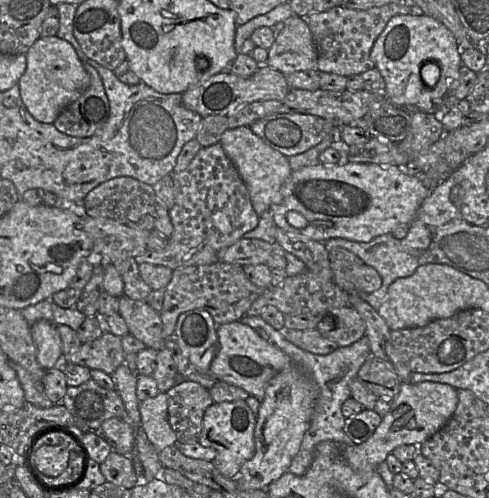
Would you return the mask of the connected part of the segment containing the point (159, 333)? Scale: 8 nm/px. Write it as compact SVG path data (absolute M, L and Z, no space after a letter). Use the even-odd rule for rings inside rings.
M122 295L119 297L118 312L125 320L129 333L141 340L146 347L159 351L166 346L160 313L147 301Z

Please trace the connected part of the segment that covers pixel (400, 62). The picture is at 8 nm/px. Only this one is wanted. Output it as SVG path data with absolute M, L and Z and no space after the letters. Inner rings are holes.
M396 15L387 23L385 29L375 41L370 58L380 71L386 83L384 96L394 105L410 105L409 90L413 85L415 98L415 85L422 83L420 71L428 62L435 62L439 66L439 80L443 98L448 95L449 88L455 80L459 79L462 65L461 51L452 32L436 19L425 15Z

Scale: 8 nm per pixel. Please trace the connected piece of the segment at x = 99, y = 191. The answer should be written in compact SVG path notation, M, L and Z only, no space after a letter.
M128 176L115 177L92 189L83 199L85 213L91 217L127 219L138 222L150 214L155 218L155 229L170 238L173 225L169 209L156 196L153 186Z

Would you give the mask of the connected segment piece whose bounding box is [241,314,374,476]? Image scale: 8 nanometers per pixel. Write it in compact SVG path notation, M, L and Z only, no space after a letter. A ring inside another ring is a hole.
M246 314L241 321L254 328L263 339L269 340L270 343L281 349L291 358L294 365L313 378L319 386L319 396L314 405L310 425L303 436L299 451L289 467L292 474L302 476L310 467L314 450L320 442L329 440L341 444L352 443L344 432L346 418L342 414L341 408L343 403L351 397L351 385L358 378L359 369L368 357L374 356L370 352L368 337L364 335L355 343L338 347L337 350L328 355L318 355L305 351L287 340L285 331L275 329L260 315L250 316Z

